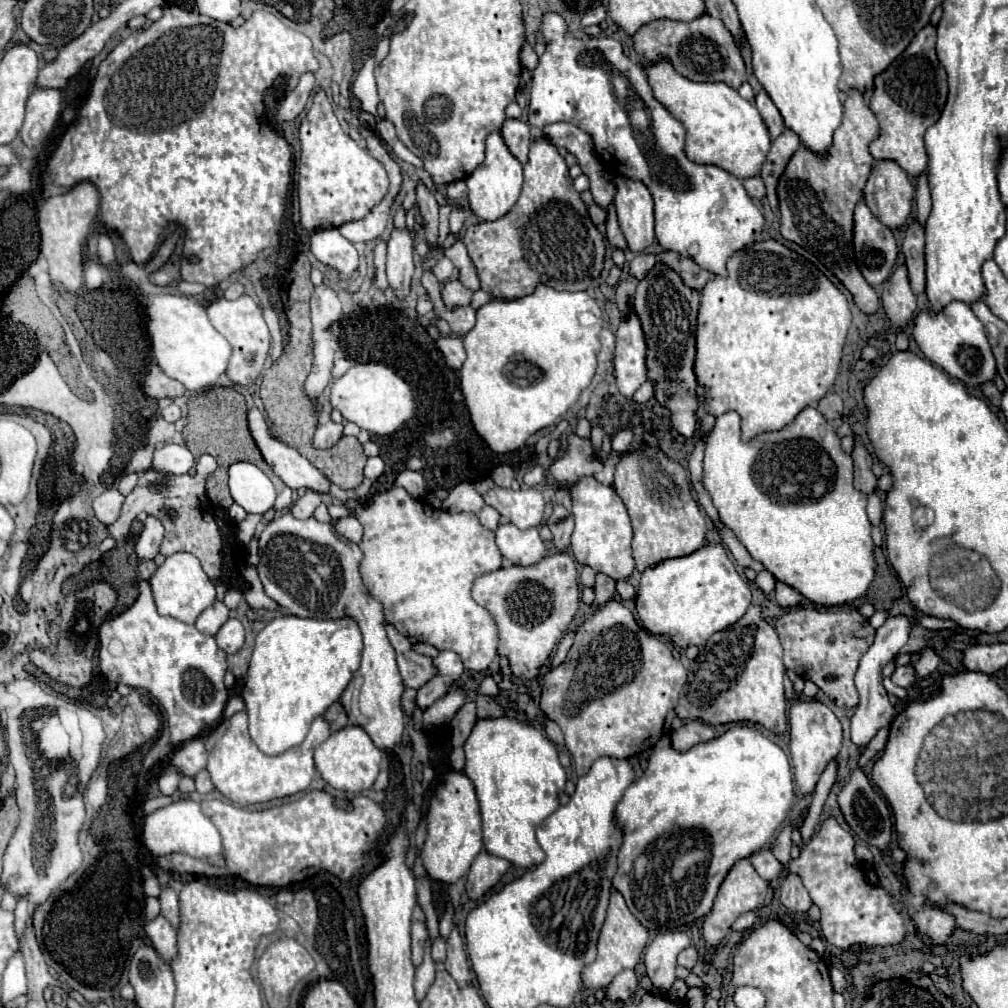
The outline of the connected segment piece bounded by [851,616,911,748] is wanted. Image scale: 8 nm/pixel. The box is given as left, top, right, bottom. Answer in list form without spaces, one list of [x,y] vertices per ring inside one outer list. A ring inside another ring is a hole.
[[[893,616],[889,618],[879,630],[877,630],[877,636],[875,636],[875,642],[873,646],[869,648],[869,652],[861,658],[861,668],[857,670],[857,676],[855,676],[855,686],[859,690],[859,706],[851,718],[851,740],[855,744],[859,744],[861,748],[867,746],[867,742],[877,734],[879,728],[889,728],[893,718],[897,716],[897,710],[895,706],[889,702],[889,696],[883,688],[883,666],[897,656],[897,652],[907,644],[907,638],[909,638],[909,618],[905,616]]]

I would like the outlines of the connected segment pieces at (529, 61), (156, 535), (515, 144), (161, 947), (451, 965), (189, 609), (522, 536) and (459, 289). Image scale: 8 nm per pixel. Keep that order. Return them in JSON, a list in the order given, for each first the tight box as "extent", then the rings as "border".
[{"extent":[521,40,537,70],"border":[[[525,40],[523,42],[523,48],[521,48],[521,62],[523,62],[523,66],[527,68],[527,70],[533,70],[535,66],[537,66],[537,54],[533,52],[533,48],[531,48],[531,44]]]},{"extent":[135,516,165,560],"border":[[[149,516],[143,524],[143,532],[141,532],[141,536],[137,540],[137,546],[135,546],[135,552],[137,552],[139,560],[153,560],[159,554],[163,534],[165,534],[163,524],[157,518]]]},{"extent":[501,118,531,164],"border":[[[507,118],[503,128],[501,128],[501,134],[505,138],[505,144],[509,146],[511,154],[521,162],[525,164],[527,162],[527,152],[529,152],[529,144],[531,144],[531,136],[529,136],[529,124],[521,122],[521,120],[511,120]]]},{"extent":[145,916,177,964],"border":[[[157,916],[145,926],[145,932],[159,958],[171,964],[171,960],[177,956],[177,932],[173,930],[173,926],[163,916]]]},{"extent":[445,928,471,986],"border":[[[453,928],[451,934],[447,936],[447,960],[445,960],[445,968],[457,980],[457,984],[465,986],[465,984],[471,982],[471,968],[469,968],[465,944],[463,944],[463,938],[461,938],[461,934],[459,934],[457,928]]]},{"extent":[149,552,215,624],"border":[[[179,552],[179,554],[169,556],[165,560],[165,564],[157,568],[157,572],[149,580],[149,584],[151,584],[153,598],[155,598],[159,614],[177,618],[185,624],[195,624],[197,616],[215,602],[213,582],[209,580],[209,576],[205,576],[199,560],[193,554],[187,554],[187,552]]]},{"extent":[495,524,547,566],"border":[[[501,524],[495,536],[501,554],[517,566],[535,566],[547,556],[547,544],[537,528],[519,530],[513,524]]]},{"extent":[441,280,471,308],"border":[[[451,280],[443,286],[441,290],[441,296],[443,296],[443,302],[449,306],[449,308],[455,308],[455,306],[469,306],[471,302],[471,290],[467,290],[459,280]]]}]

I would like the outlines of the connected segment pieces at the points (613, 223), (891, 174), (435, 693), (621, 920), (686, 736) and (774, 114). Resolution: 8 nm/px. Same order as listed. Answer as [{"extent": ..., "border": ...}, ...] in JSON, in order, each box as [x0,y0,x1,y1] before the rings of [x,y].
[{"extent":[607,204,625,250],"border":[[[609,204],[609,216],[607,216],[607,240],[613,248],[623,248],[625,250],[625,236],[619,228],[617,214],[615,214],[615,208],[611,204]]]},{"extent":[863,160,915,228],"border":[[[879,160],[873,162],[863,196],[877,220],[889,228],[899,228],[909,220],[915,190],[897,162]]]},{"extent":[417,652,465,710],"border":[[[439,652],[433,658],[433,666],[435,666],[435,676],[417,690],[417,704],[421,710],[425,710],[437,698],[447,694],[447,690],[459,682],[459,676],[465,670],[455,652]]]},{"extent":[583,892,647,988],"border":[[[613,892],[611,894],[611,904],[609,904],[609,910],[607,910],[607,918],[605,918],[605,924],[601,928],[601,934],[599,934],[599,942],[597,942],[597,960],[593,964],[589,964],[589,968],[585,968],[583,972],[583,984],[587,988],[605,988],[619,972],[627,970],[627,968],[635,968],[639,958],[641,958],[641,952],[647,944],[647,928],[641,926],[641,922],[629,912],[627,904],[625,904],[625,898],[621,896],[621,892]]]},{"extent":[671,720,715,750],"border":[[[701,720],[685,722],[679,730],[671,732],[671,740],[677,750],[689,750],[691,746],[695,746],[699,742],[713,740],[713,738],[715,738],[715,728]]]},{"extent":[755,90,785,140],"border":[[[761,90],[755,100],[757,100],[757,108],[759,108],[759,112],[761,112],[761,116],[769,128],[769,134],[775,140],[785,130],[785,122],[783,122],[777,106],[773,104],[773,100],[769,98],[769,94],[765,90]]]}]

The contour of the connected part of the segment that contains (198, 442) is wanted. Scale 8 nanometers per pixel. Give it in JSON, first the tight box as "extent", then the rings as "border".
{"extent":[183,388,281,508],"border":[[[209,388],[193,398],[189,398],[187,402],[189,406],[189,424],[183,430],[183,438],[187,442],[187,448],[193,452],[195,458],[203,456],[205,452],[217,456],[219,460],[219,468],[217,472],[209,478],[207,484],[207,496],[211,498],[213,504],[229,508],[233,504],[229,488],[227,488],[227,470],[231,464],[235,462],[251,462],[251,464],[259,464],[259,468],[263,468],[263,472],[273,480],[277,492],[281,492],[281,480],[273,474],[273,470],[267,466],[267,462],[263,460],[251,432],[249,432],[249,424],[247,424],[247,404],[245,398],[235,390],[235,388]]]}

